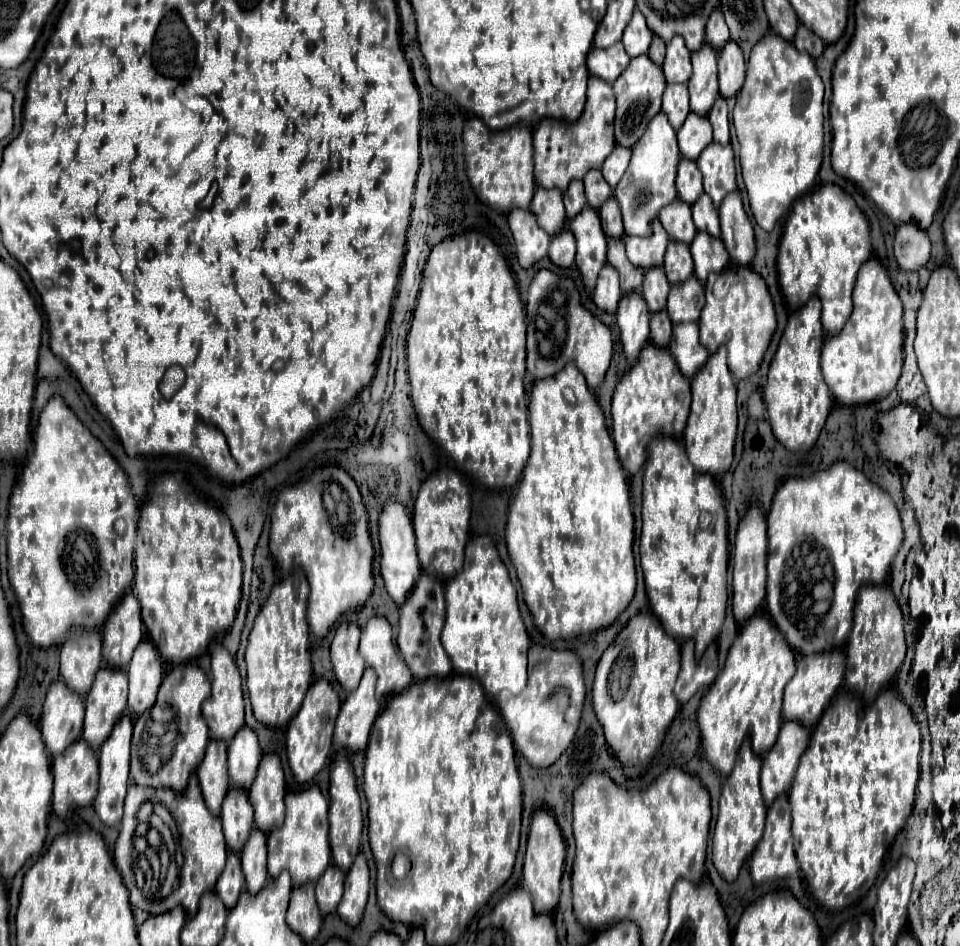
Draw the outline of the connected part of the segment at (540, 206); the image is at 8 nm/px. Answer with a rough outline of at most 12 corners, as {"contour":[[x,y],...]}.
{"contour":[[537,187],[531,213],[551,237],[567,225],[563,193]]}

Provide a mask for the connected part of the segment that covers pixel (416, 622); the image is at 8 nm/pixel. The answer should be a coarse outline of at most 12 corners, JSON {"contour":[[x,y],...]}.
{"contour":[[421,573],[397,645],[415,681],[445,679],[443,585]]}

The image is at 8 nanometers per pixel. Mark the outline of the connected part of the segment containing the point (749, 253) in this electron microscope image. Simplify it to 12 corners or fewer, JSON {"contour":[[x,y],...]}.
{"contour":[[739,191],[719,207],[721,241],[731,261],[749,267],[755,237]]}

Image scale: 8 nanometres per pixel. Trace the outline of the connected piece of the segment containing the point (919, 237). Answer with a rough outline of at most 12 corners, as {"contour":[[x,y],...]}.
{"contour":[[901,225],[895,259],[903,271],[919,271],[931,253],[925,231]]}

